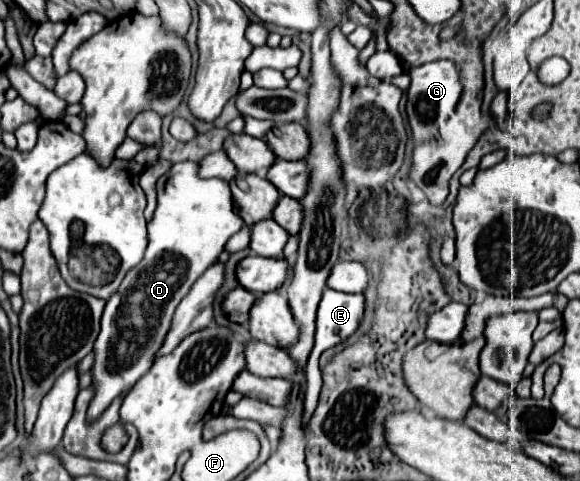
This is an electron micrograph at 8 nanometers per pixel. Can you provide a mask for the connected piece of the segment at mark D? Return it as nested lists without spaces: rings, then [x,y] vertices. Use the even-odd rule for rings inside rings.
[[[181,161],[157,181],[157,209],[147,223],[149,245],[145,257],[125,275],[101,317],[101,333],[93,347],[91,387],[95,395],[87,409],[89,423],[97,421],[113,399],[127,393],[151,369],[171,329],[179,301],[219,261],[231,235],[245,225],[235,213],[229,183],[219,177],[199,177],[199,167],[197,161]]]

